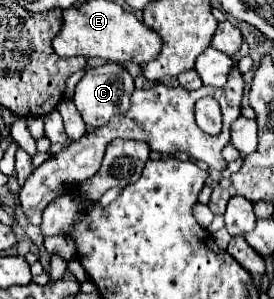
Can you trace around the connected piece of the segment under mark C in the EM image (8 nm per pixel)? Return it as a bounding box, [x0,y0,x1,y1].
[74,63,134,127]

